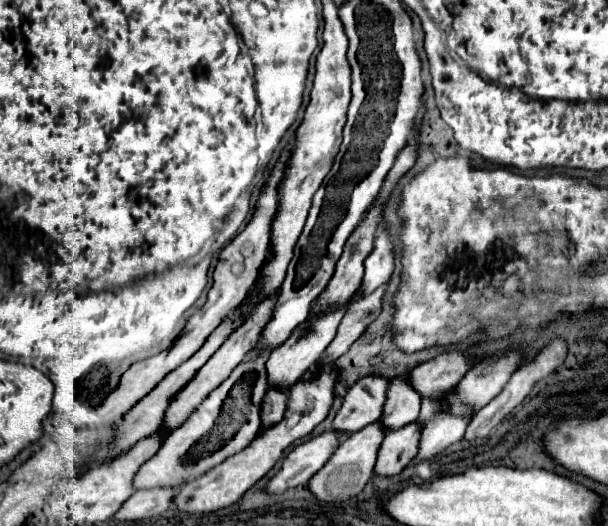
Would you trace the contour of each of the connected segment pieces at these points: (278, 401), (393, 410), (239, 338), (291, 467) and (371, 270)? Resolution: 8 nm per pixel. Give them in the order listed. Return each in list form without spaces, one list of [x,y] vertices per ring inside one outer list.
[[[270,386],[268,392],[264,394],[264,404],[260,406],[260,410],[262,410],[262,430],[274,426],[276,420],[282,420],[286,412],[286,390]]]
[[[406,376],[394,378],[388,386],[386,394],[386,404],[384,404],[384,414],[380,416],[380,422],[388,430],[398,430],[404,424],[410,424],[418,418],[420,412],[420,394],[412,384],[408,384]]]
[[[280,290],[274,292],[272,296],[264,298],[264,300],[260,302],[260,306],[256,306],[256,308],[250,312],[250,316],[242,322],[242,326],[240,326],[236,332],[230,334],[230,338],[222,344],[222,348],[216,350],[214,356],[198,370],[198,374],[194,376],[194,380],[188,382],[188,386],[186,386],[184,390],[180,390],[180,394],[176,394],[176,398],[170,402],[170,406],[168,406],[168,410],[166,410],[166,416],[164,416],[164,424],[166,424],[168,428],[178,428],[180,424],[184,424],[184,420],[192,414],[192,408],[196,408],[196,406],[204,400],[204,396],[208,396],[208,392],[212,392],[220,382],[224,382],[226,376],[230,376],[230,372],[248,356],[248,352],[256,348],[256,344],[258,344],[258,340],[260,340],[260,336],[262,336],[264,326],[266,326],[268,320],[272,318],[274,304],[276,304],[278,296],[280,296]]]
[[[328,430],[308,442],[296,446],[282,462],[282,470],[270,480],[268,492],[280,494],[286,488],[306,484],[324,464],[332,458],[332,452],[340,444],[340,432]]]
[[[388,226],[376,240],[376,246],[374,246],[372,254],[366,258],[364,266],[366,266],[366,272],[362,278],[362,286],[364,286],[362,294],[366,296],[366,294],[374,292],[380,284],[388,282],[394,272],[394,244],[390,242]]]

